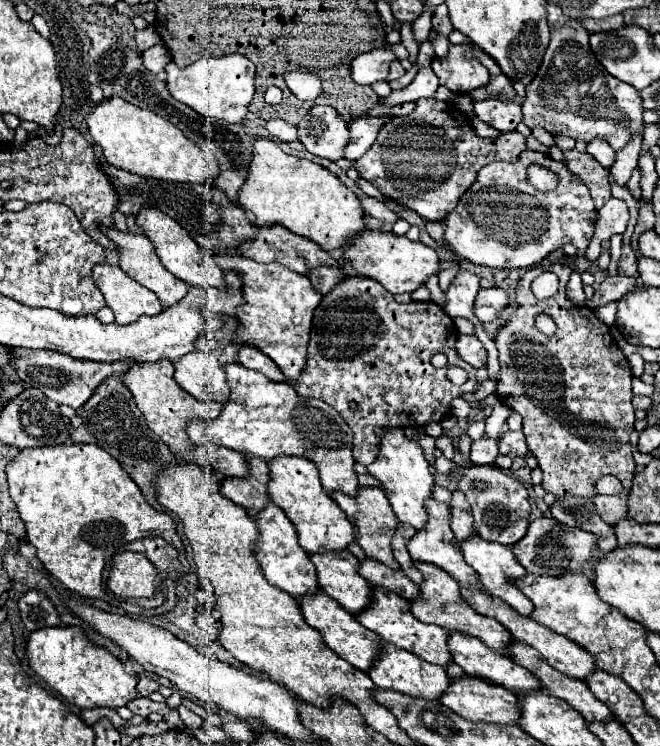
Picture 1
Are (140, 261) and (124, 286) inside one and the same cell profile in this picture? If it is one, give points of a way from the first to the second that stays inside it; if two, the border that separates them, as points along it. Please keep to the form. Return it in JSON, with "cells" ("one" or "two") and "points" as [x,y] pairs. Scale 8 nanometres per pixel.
{"cells":"two","points":[[119,266],[134,281],[139,282],[139,284],[154,292],[163,308]]}

